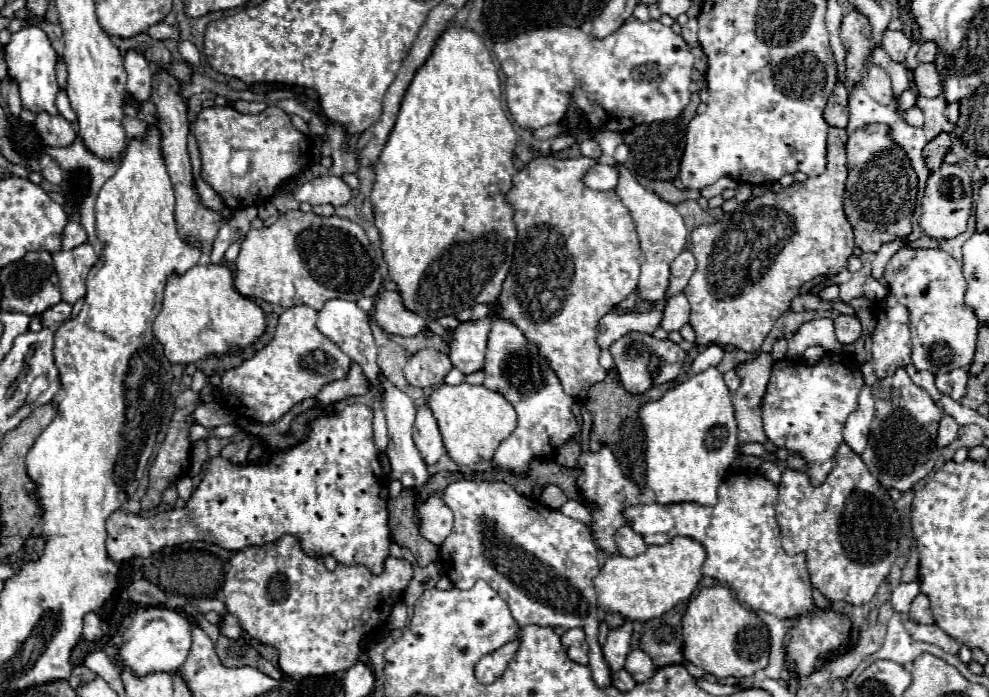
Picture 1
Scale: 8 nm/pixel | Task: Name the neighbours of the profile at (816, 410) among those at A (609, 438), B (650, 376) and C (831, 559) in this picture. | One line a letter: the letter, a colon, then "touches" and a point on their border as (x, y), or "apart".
A: apart
B: apart
C: touches (829, 470)

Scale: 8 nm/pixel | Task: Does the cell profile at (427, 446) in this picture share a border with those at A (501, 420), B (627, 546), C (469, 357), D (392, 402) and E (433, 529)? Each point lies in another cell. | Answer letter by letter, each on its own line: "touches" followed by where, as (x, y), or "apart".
A: touches (437, 425)
B: apart
C: apart
D: touches (414, 441)
E: apart

